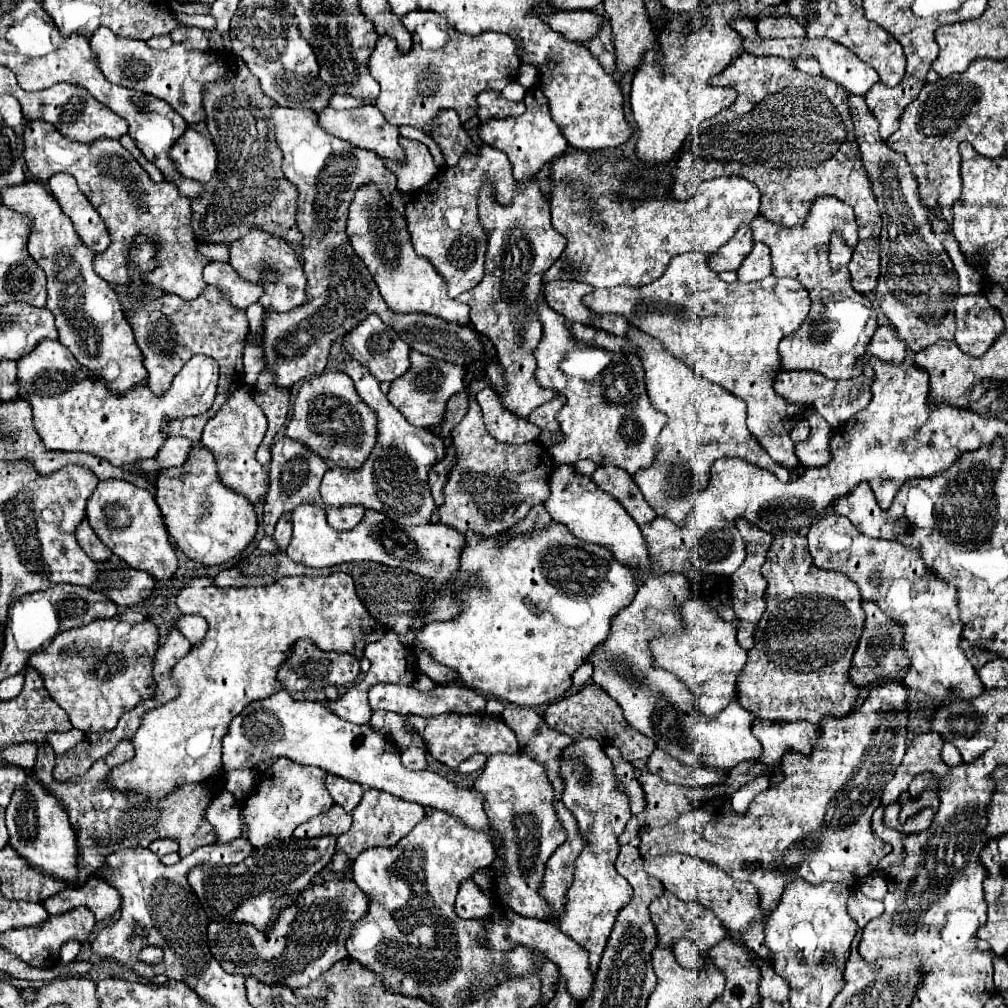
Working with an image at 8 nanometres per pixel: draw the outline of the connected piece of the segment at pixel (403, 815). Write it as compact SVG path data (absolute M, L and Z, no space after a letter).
M367 788L363 794L363 800L353 810L353 826L349 828L349 832L345 832L337 838L337 848L343 850L349 856L349 860L355 860L367 848L397 844L423 818L425 818L423 806L419 806L415 802L405 802L393 794L387 794L387 792L381 792L375 788Z

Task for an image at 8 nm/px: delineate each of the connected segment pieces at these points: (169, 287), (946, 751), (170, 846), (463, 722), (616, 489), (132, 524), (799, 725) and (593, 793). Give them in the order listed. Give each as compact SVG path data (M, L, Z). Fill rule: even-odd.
M35 120L35 122L27 122L27 126L25 126L25 152L23 152L23 158L25 158L25 164L27 164L29 172L35 178L49 180L57 172L67 172L67 174L75 176L75 180L79 184L79 190L87 196L87 200L95 206L95 210L99 212L99 216L107 224L111 244L105 252L95 256L95 264L93 264L95 272L103 280L107 280L109 284L117 284L117 286L129 286L133 282L133 276L129 272L129 266L133 264L131 256L129 256L129 250L133 248L133 238L141 234L141 236L151 238L153 246L155 246L155 262L157 262L157 266L151 272L141 274L141 280L147 286L153 286L153 288L163 290L163 292L177 294L183 300L195 300L207 288L207 284L203 280L203 268L209 264L209 260L197 250L197 244L193 240L189 198L181 196L177 192L177 188L173 184L165 182L165 180L163 182L153 182L149 178L149 174L137 164L137 160L133 160L133 156L119 144L119 140L97 140L93 144L79 144L79 142L63 138L59 132L55 132L55 128L51 124Z
M945 743L943 745L941 757L946 764L949 764L949 766L957 766L963 763L959 751L953 744Z
M157 838L157 840L153 840L151 850L153 850L157 856L163 856L163 854L175 852L175 850L177 850L177 842L175 842L175 840L169 840L169 838Z
M443 714L435 718L421 718L421 716L409 716L409 726L419 732L429 748L429 754L451 766L457 768L463 760L469 756L481 752L487 756L493 754L517 754L517 738L515 732L499 718L499 716L487 716L487 714L477 714L477 716L461 716L461 714Z
M599 466L591 474L591 480L597 484L597 488L601 488L603 492L611 494L617 502L621 502L621 506L631 514L631 518L639 526L651 524L657 518L653 508L641 496L637 484L625 470L617 466Z
M101 480L87 500L87 520L101 542L131 568L151 572L157 580L167 580L175 574L177 556L169 542L161 510L149 490L127 480Z
M755 718L753 736L763 746L765 766L777 766L785 752L809 752L821 738L821 730L811 722L769 722Z
M579 736L573 740L573 744L561 750L559 774L565 784L563 804L575 816L585 846L579 858L575 860L573 882L565 892L567 902L559 916L559 930L571 936L589 952L593 972L597 972L597 964L611 934L615 916L625 904L629 904L633 892L629 882L623 876L619 876L613 866L619 854L617 836L623 832L625 824L631 818L629 796L625 794L623 786L619 784L613 772L613 762L605 756L601 744L593 738Z

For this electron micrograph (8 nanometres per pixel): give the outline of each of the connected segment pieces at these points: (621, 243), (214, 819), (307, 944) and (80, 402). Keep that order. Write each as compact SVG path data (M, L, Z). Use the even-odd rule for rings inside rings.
M573 152L561 156L553 162L553 194L551 194L551 218L553 228L567 240L563 256L547 270L545 282L549 280L571 280L592 285L597 288L614 286L643 286L655 282L667 268L669 260L687 252L717 252L741 224L749 224L759 214L759 190L745 178L719 176L709 182L699 184L693 198L679 202L675 198L643 198L643 200L623 200L619 198L619 186L629 180L629 164L617 158L603 158L599 152L585 154ZM593 202L597 214L589 212L585 204Z
M227 790L217 794L217 800L209 804L209 808L205 810L205 820L215 828L217 844L227 844L243 832L239 804Z
M349 878L323 882L305 888L297 902L281 910L275 926L257 932L249 924L209 924L209 948L227 974L253 976L263 984L285 984L299 988L313 982L337 960L347 958L345 940L349 938L351 924L367 910L367 896Z
M43 340L31 354L17 360L17 364L19 396L31 402L33 422L45 448L87 452L121 468L135 460L157 456L167 440L163 434L165 420L207 412L213 404L219 376L219 366L211 356L193 356L173 378L165 394L157 396L147 382L141 382L121 396L79 364L59 340Z

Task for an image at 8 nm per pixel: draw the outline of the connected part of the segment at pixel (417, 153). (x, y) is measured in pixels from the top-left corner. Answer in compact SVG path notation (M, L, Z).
M399 138L399 142L407 154L407 162L397 164L391 160L385 160L385 164L389 166L391 172L395 172L397 188L401 192L417 192L419 188L423 188L435 178L437 166L425 144L409 138Z

